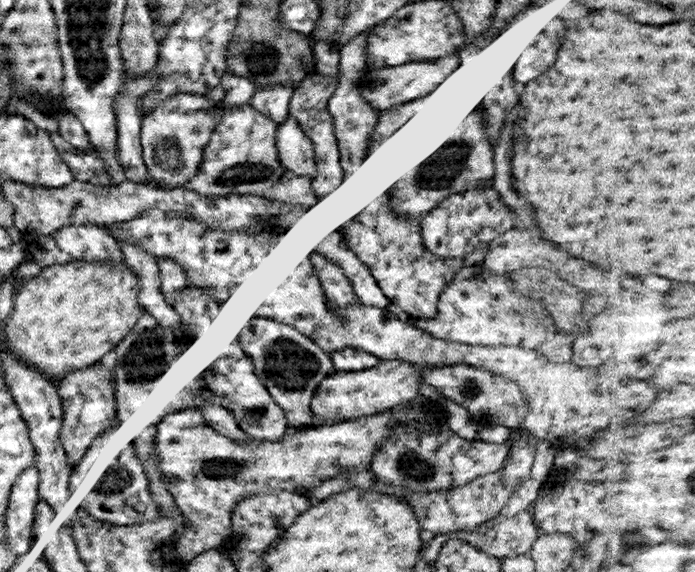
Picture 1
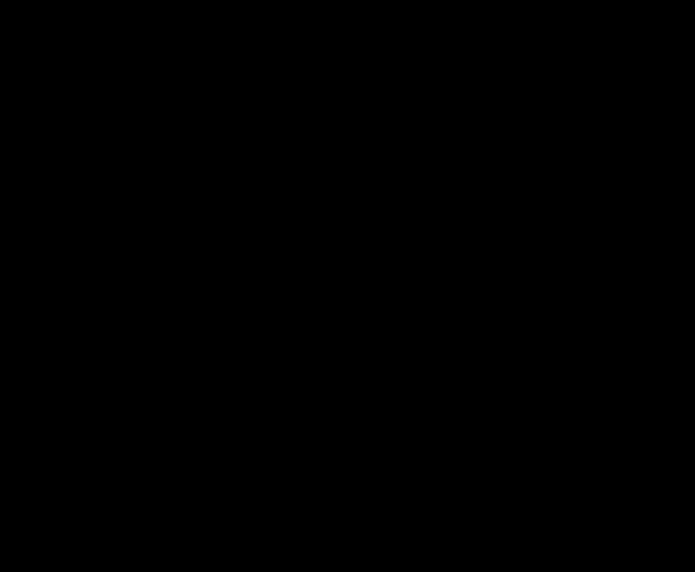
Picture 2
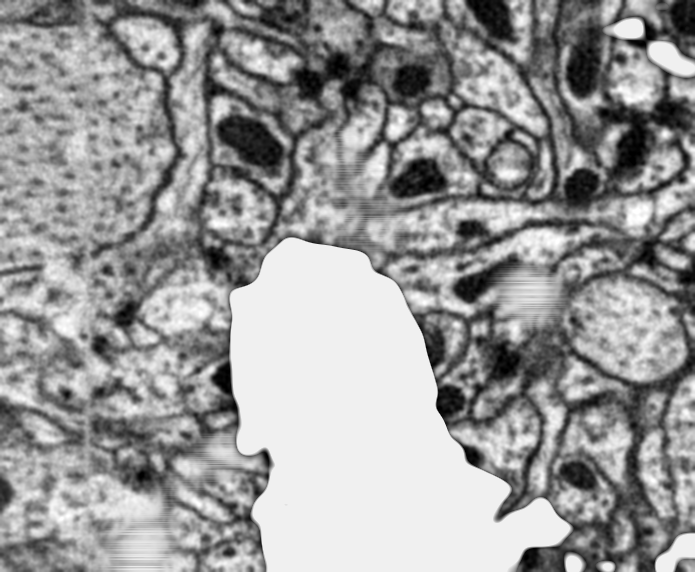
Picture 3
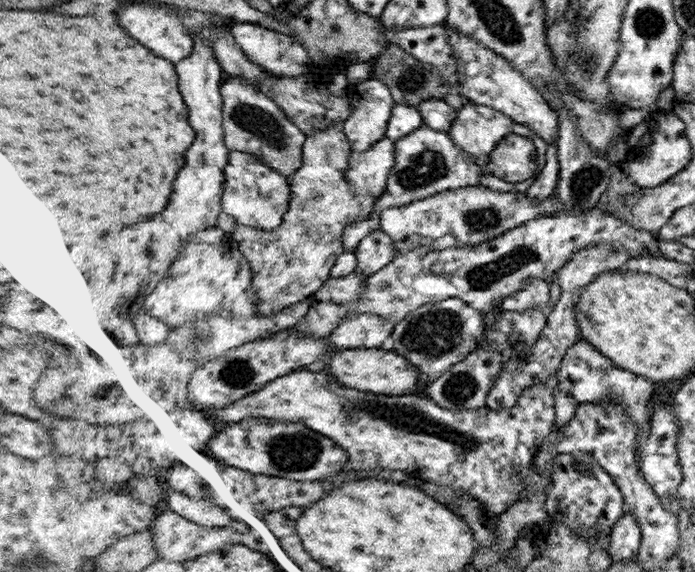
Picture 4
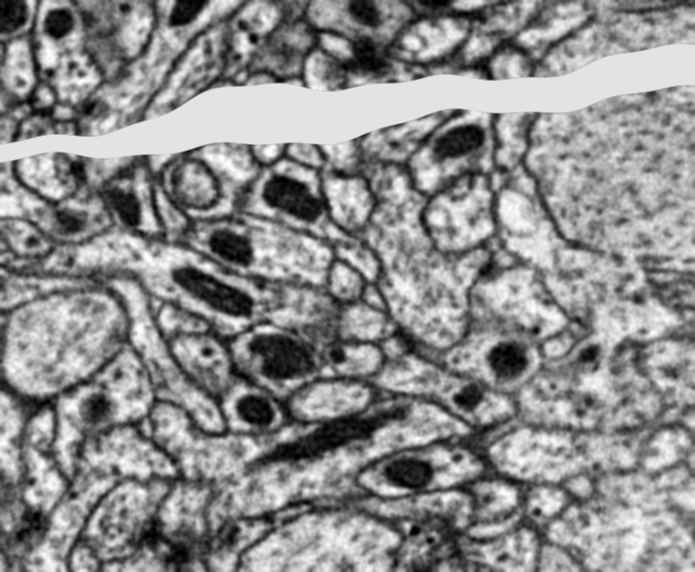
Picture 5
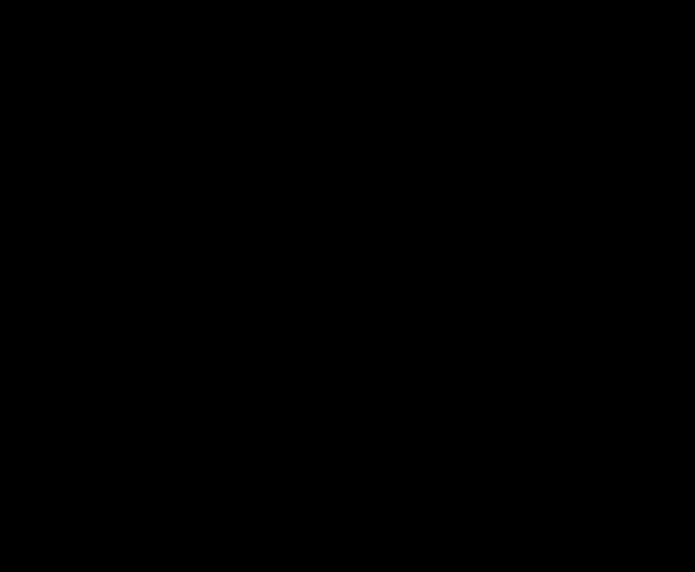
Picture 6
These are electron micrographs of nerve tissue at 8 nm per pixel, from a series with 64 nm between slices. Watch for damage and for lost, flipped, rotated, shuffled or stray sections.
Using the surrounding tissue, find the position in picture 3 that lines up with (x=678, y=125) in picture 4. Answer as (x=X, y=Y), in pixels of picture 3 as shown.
(x=668, y=133)

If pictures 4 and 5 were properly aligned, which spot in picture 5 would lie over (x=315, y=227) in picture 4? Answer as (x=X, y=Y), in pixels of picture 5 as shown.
(x=397, y=254)

